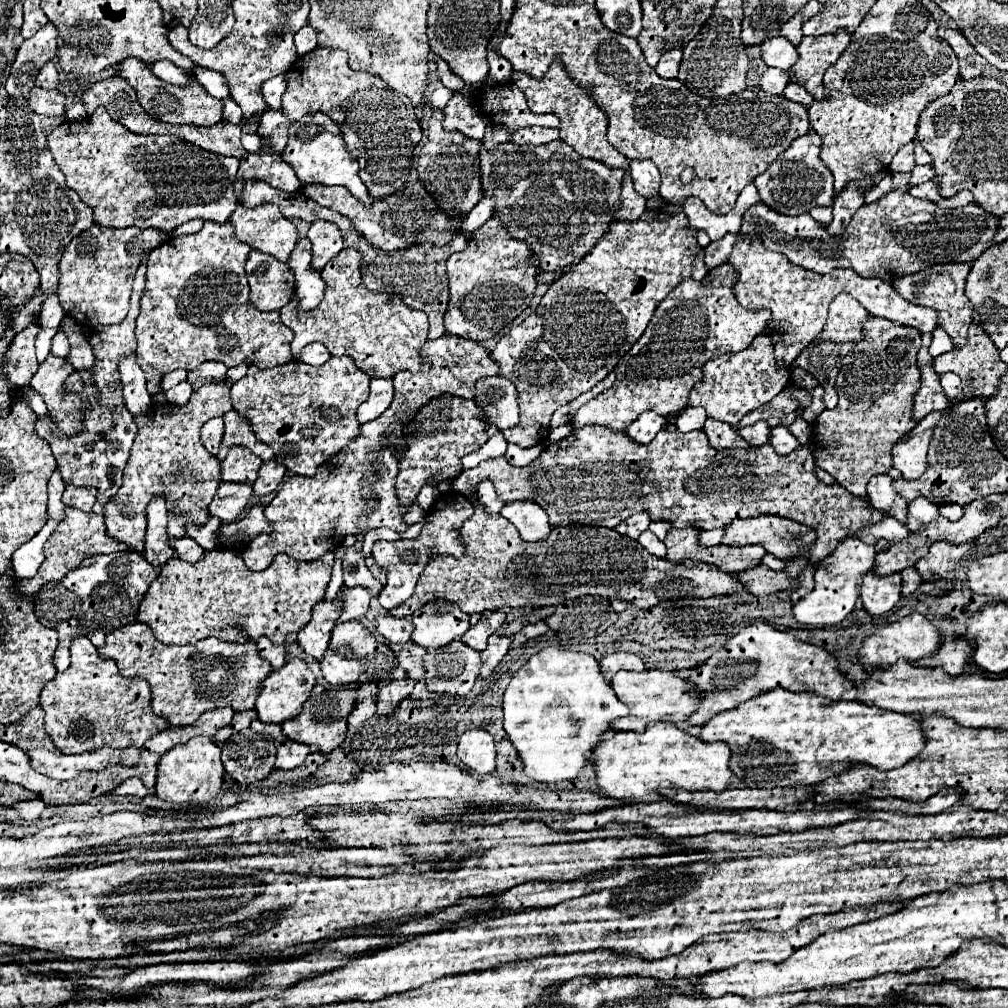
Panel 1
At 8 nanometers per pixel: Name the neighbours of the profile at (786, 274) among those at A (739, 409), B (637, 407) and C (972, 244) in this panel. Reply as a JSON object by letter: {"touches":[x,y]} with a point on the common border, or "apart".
{"A":{"touches":[773,353]},"B":{"touches":[740,303]},"C":{"touches":[812,269]}}

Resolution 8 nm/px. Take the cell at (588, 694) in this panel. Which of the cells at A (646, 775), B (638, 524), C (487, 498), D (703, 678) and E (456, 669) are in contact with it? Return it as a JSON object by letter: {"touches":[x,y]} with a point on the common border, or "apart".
{"A":{"touches":[593,750]},"B":"apart","C":"apart","D":"apart","E":"apart"}

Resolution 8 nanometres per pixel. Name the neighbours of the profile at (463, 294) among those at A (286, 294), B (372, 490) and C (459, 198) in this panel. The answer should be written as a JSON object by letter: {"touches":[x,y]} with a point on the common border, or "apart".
{"A":"apart","B":{"touches":[463,337]},"C":"apart"}

